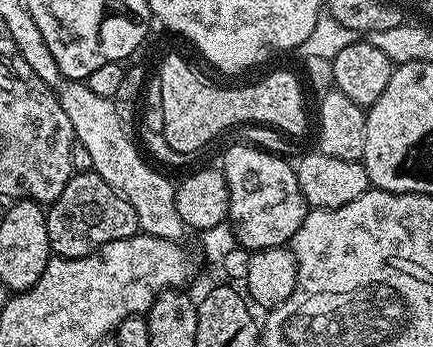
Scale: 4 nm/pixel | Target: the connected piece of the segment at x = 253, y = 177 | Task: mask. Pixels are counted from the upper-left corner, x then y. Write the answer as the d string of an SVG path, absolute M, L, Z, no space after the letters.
M230 146L222 154L220 169L226 178L230 197L228 222L229 225L234 225L234 238L238 241L235 243L241 249L251 252L286 246L293 239L300 224L304 224L308 213L306 201L300 192L298 177L294 175L294 166L266 150L257 150L254 146Z

